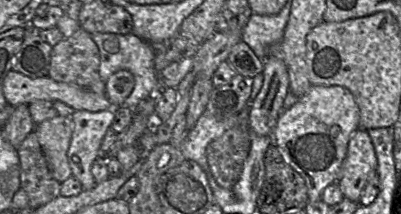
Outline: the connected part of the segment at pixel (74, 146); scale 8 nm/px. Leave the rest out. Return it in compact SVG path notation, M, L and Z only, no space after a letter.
M113 108L100 112L76 110L71 115L74 128L68 160L72 176L80 181L84 190L91 190L97 184L91 167L102 155L101 145L111 130L114 116Z

